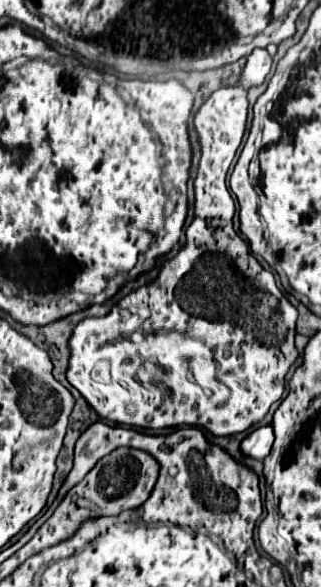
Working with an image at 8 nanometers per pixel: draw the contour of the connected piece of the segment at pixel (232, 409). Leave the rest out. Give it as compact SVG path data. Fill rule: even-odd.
M255 49L247 57L239 83L217 89L195 113L193 125L201 143L201 159L195 177L195 221L187 229L185 245L173 259L163 263L155 281L131 291L121 301L121 305L111 309L111 325L119 327L107 327L107 317L103 317L103 323L101 317L85 317L73 329L69 339L71 355L67 365L67 381L103 419L143 429L199 425L213 435L225 437L243 433L255 423L263 421L271 405L287 395L287 373L301 357L295 347L295 325L299 313L279 291L275 275L261 267L255 255L251 255L249 245L235 233L233 215L237 207L227 187L229 167L245 135L249 107L247 91L259 87L265 81L271 71L271 63L273 57L267 53L267 49ZM123 329L127 329L127 335L131 337L113 341L111 335L125 335ZM127 401L137 405L135 415L127 415Z

